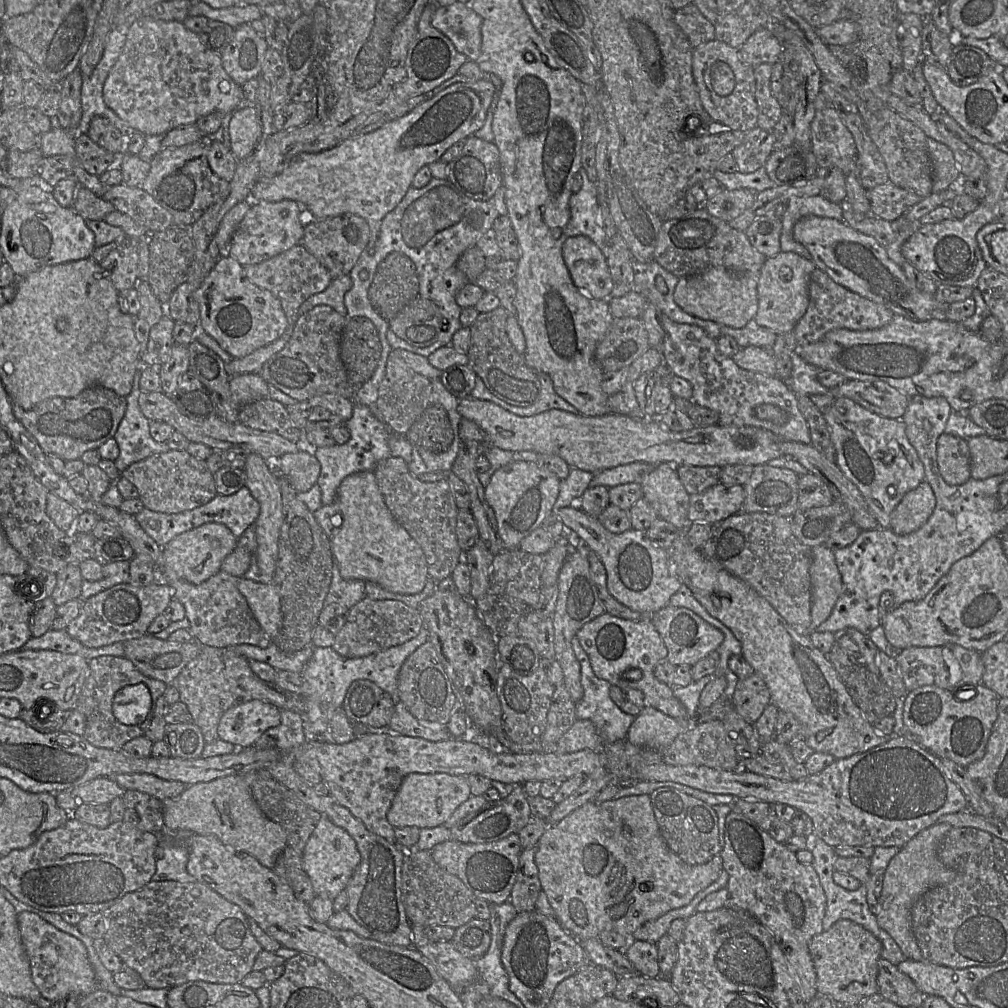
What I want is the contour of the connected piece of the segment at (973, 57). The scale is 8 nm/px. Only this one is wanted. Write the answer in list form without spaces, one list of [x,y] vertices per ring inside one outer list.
[[[958,44],[952,48],[946,71],[956,85],[964,87],[989,74],[995,64],[997,63],[980,48]]]

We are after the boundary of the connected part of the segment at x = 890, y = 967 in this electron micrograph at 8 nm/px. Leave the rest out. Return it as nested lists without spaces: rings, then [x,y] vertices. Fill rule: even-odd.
[[[884,958],[878,962],[877,985],[879,994],[901,1007],[921,1007],[925,998],[909,976]]]

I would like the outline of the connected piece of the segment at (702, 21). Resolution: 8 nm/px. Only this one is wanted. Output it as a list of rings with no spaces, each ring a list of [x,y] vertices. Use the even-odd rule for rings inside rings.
[[[693,3],[675,10],[674,21],[693,48],[716,39],[714,26]]]

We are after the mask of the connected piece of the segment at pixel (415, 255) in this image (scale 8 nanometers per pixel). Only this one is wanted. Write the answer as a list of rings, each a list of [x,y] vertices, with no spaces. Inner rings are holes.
[[[433,178],[422,188],[410,187],[401,202],[382,220],[374,249],[365,249],[349,273],[352,287],[344,296],[347,317],[368,318],[380,332],[388,332],[389,322],[372,307],[368,290],[378,264],[391,252],[408,256],[418,273],[419,296],[432,300],[443,316],[442,332],[435,343],[424,348],[413,347],[413,353],[428,357],[441,347],[451,344],[456,331],[462,328],[461,308],[455,302],[455,293],[467,283],[466,276],[457,268],[460,256],[492,228],[493,222],[507,215],[504,190],[500,187],[486,201],[473,200],[461,194],[447,179]],[[358,299],[355,306],[354,300]]]

